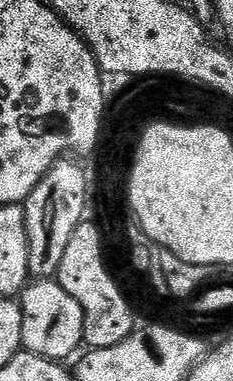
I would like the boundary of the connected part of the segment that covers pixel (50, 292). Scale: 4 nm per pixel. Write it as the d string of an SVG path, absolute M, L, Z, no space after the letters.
M34 280L25 286L19 297L22 315L21 344L24 352L46 357L48 361L64 362L85 340L85 316L83 307L63 291L56 280Z

